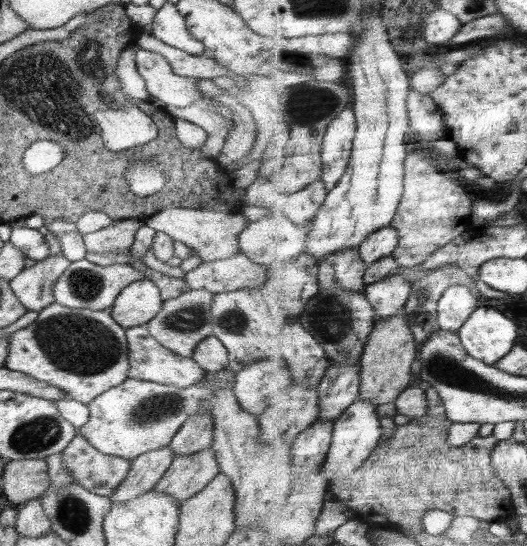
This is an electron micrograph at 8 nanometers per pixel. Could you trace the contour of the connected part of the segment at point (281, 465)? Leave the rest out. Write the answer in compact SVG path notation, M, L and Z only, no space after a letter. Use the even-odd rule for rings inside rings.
M208 373L204 376L198 383L190 385L190 387L185 387L184 389L176 387L175 385L164 385L153 381L146 380L136 380L130 377L126 378L120 385L116 385L113 388L107 389L104 393L95 397L87 406L89 407L89 418L88 421L77 431L78 434L83 435L90 445L94 446L98 451L105 453L108 456L122 457L126 460L134 460L136 457L142 456L143 453L148 451L154 451L156 448L166 447L172 441L173 435L179 430L179 426L183 424L191 415L196 415L199 411L205 411L211 415L213 419L213 442L211 448L214 450L216 455L216 462L220 467L220 473L228 476L230 481L232 481L232 488L234 488L234 496L236 496L236 530L244 528L244 526L250 526L250 524L262 523L264 515L266 515L275 505L275 503L282 503L292 490L294 485L294 455L291 452L292 443L271 443L266 445L263 441L259 440L259 423L257 420L258 415L253 413L248 413L244 411L236 396L233 394L233 388L216 388L211 390L207 385L209 381L207 380Z

